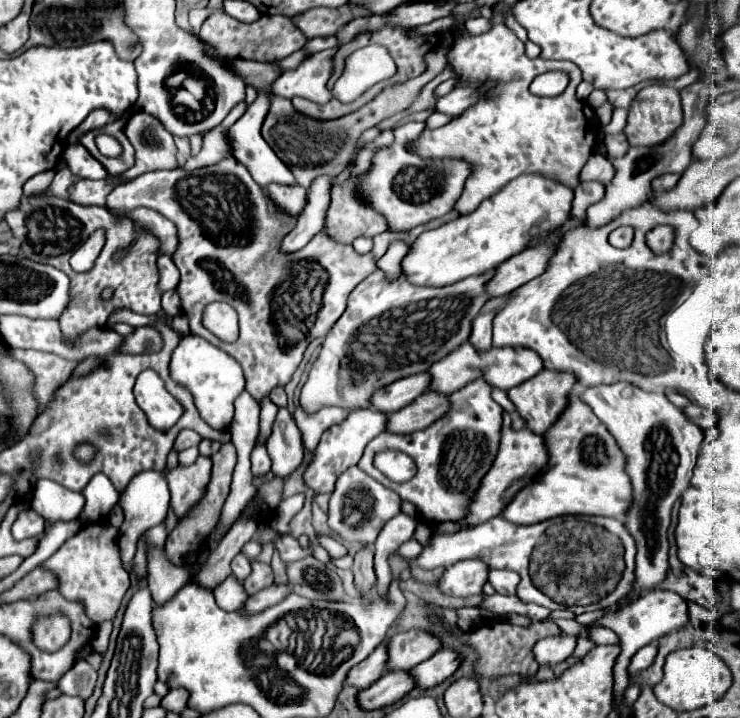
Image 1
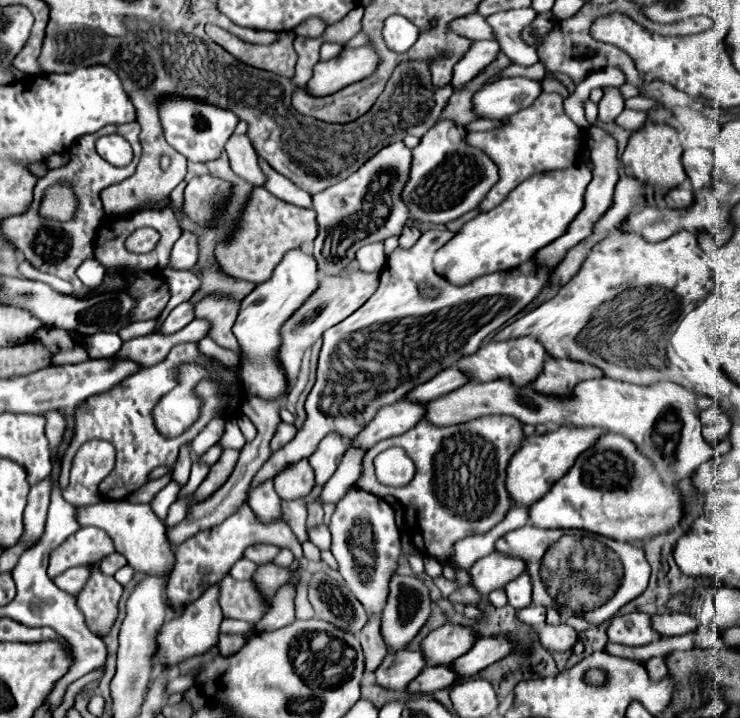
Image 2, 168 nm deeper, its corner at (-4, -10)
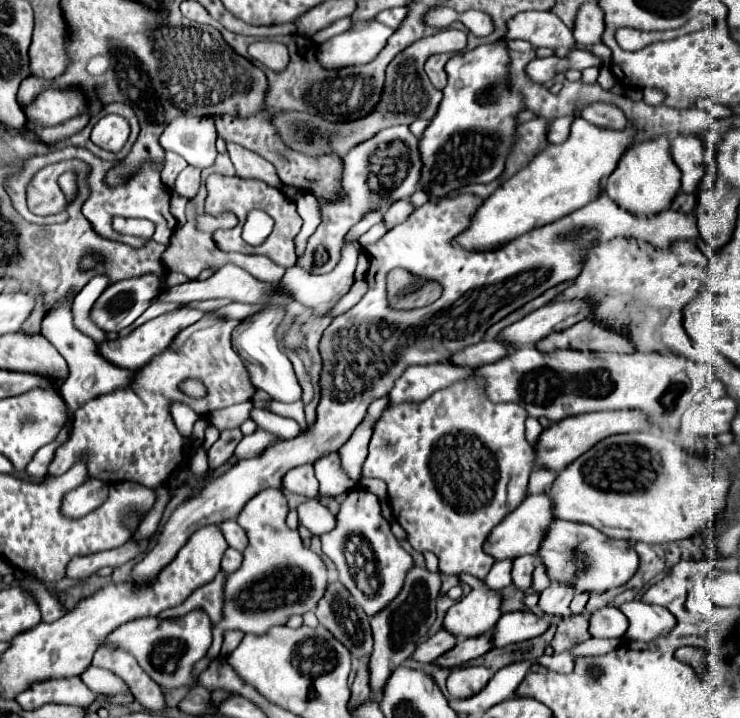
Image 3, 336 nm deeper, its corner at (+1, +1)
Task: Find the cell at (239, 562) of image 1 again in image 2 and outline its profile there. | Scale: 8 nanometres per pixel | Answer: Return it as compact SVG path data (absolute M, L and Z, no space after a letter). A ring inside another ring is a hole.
M241 558L241 560L237 560L237 562L233 564L233 568L231 568L229 574L231 574L235 580L251 580L253 574L255 574L255 570L257 570L257 564L255 564L255 562L251 562L251 560L247 560L247 558Z

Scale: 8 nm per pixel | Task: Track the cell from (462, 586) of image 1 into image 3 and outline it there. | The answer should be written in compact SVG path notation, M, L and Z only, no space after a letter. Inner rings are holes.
M548 493L526 497L526 501L522 501L522 505L518 505L518 509L514 509L514 513L506 515L504 521L492 529L492 533L488 535L488 539L484 543L484 551L488 555L492 555L496 561L516 559L516 557L522 557L528 553L536 553L536 549L542 541L542 533L546 531L546 523L550 523L552 519L554 519L554 515L552 515L552 505L548 499Z

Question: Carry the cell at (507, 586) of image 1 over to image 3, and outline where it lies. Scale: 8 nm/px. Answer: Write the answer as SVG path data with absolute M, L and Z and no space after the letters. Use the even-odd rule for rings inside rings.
M534 555L518 557L512 563L512 585L520 591L532 587L532 571L534 571Z

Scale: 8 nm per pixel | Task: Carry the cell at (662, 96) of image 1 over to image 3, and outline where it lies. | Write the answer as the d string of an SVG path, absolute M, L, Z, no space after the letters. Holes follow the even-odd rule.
M658 135L650 141L630 145L618 167L606 181L606 195L614 199L620 207L636 213L636 215L654 215L670 205L674 193L680 189L680 171L670 157L670 139L666 135Z

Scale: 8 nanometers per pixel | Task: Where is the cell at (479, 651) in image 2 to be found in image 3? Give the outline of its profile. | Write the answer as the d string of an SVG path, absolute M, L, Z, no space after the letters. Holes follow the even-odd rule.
M530 611L504 613L494 629L490 631L490 641L494 647L506 647L510 643L520 643L542 635L550 625L550 617L534 615Z

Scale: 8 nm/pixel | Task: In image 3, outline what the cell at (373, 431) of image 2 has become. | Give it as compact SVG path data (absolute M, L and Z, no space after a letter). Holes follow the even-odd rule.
M446 363L410 367L394 383L394 387L388 395L388 405L420 403L420 401L428 399L432 393L446 389L452 383L466 379L468 375L472 375L472 369L454 369L452 365L446 365Z

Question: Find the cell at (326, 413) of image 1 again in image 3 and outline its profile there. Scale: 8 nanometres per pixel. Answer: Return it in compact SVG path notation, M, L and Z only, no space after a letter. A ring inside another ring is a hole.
M328 453L326 457L316 459L314 471L316 471L316 479L320 483L322 497L336 497L354 487L354 483L340 469L340 459L336 453Z

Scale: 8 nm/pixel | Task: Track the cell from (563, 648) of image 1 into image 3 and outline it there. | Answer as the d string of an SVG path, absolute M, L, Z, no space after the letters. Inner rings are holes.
M550 583L550 587L546 591L540 593L540 603L538 603L538 611L552 617L554 623L570 619L572 611L570 611L570 601L574 597L574 589L566 587L566 585L558 585L558 583Z

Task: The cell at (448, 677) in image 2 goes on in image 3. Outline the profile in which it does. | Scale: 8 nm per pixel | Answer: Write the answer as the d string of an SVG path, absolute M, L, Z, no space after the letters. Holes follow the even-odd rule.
M482 635L482 637L472 637L472 639L460 639L450 651L446 651L442 657L438 657L434 661L434 665L444 667L444 669L452 669L452 667L460 667L480 655L484 655L486 651L490 651L490 637Z

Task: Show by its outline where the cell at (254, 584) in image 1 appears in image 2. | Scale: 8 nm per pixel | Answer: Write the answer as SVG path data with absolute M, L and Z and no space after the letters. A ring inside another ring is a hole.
M225 576L219 584L219 606L223 618L245 620L257 624L267 612L261 594L253 582L237 582L231 576Z

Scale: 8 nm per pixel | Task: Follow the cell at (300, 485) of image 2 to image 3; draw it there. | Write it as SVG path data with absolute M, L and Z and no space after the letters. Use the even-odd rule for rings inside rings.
M300 465L300 467L290 469L282 479L282 487L286 491L314 499L318 495L318 481L314 477L312 465Z

